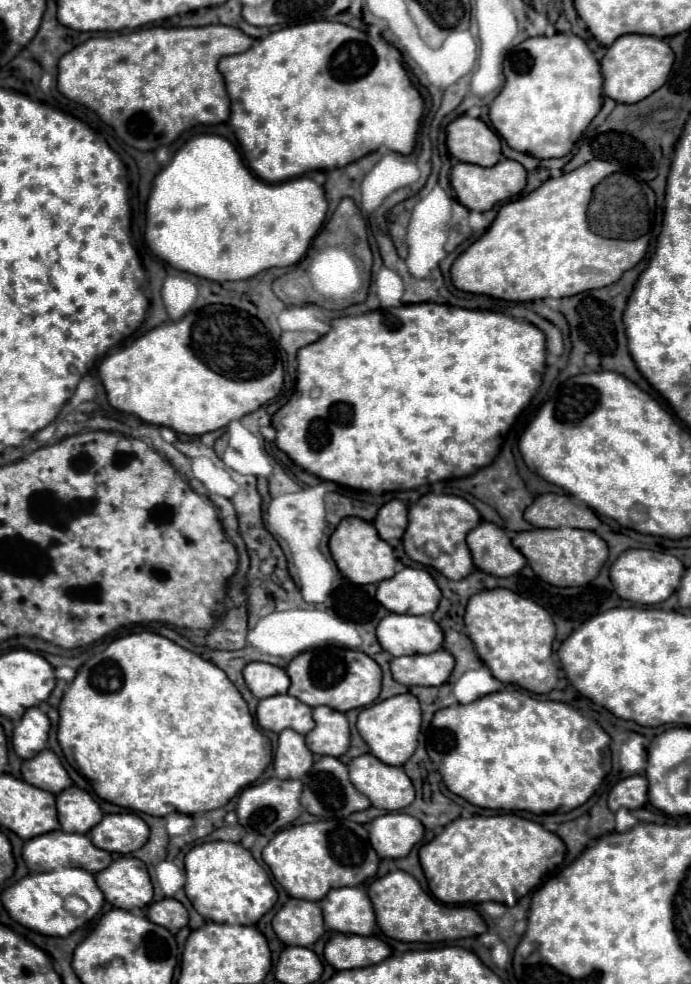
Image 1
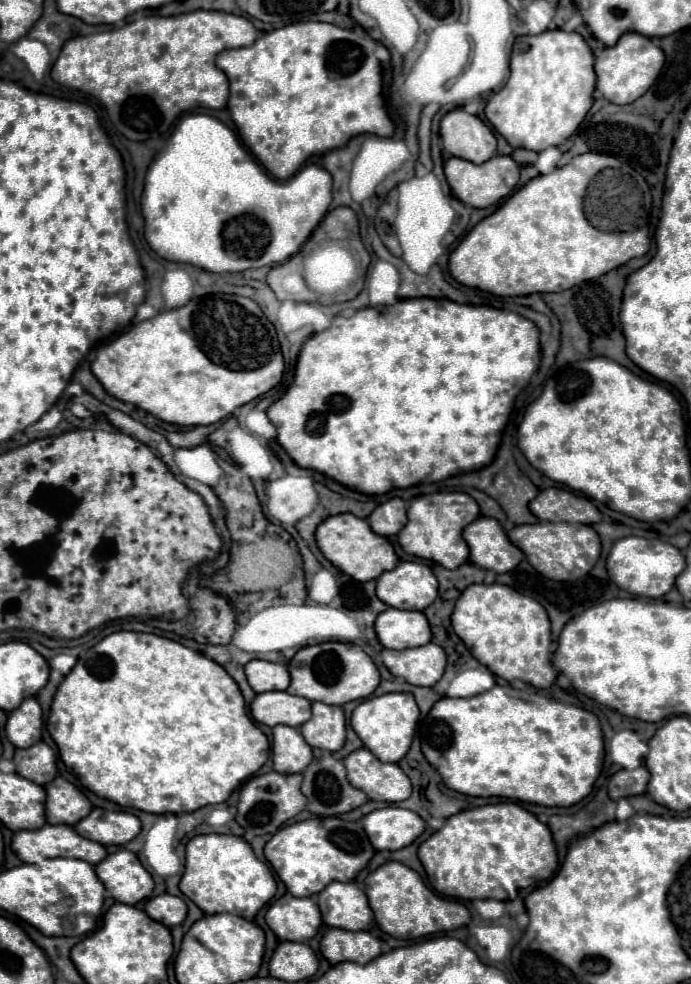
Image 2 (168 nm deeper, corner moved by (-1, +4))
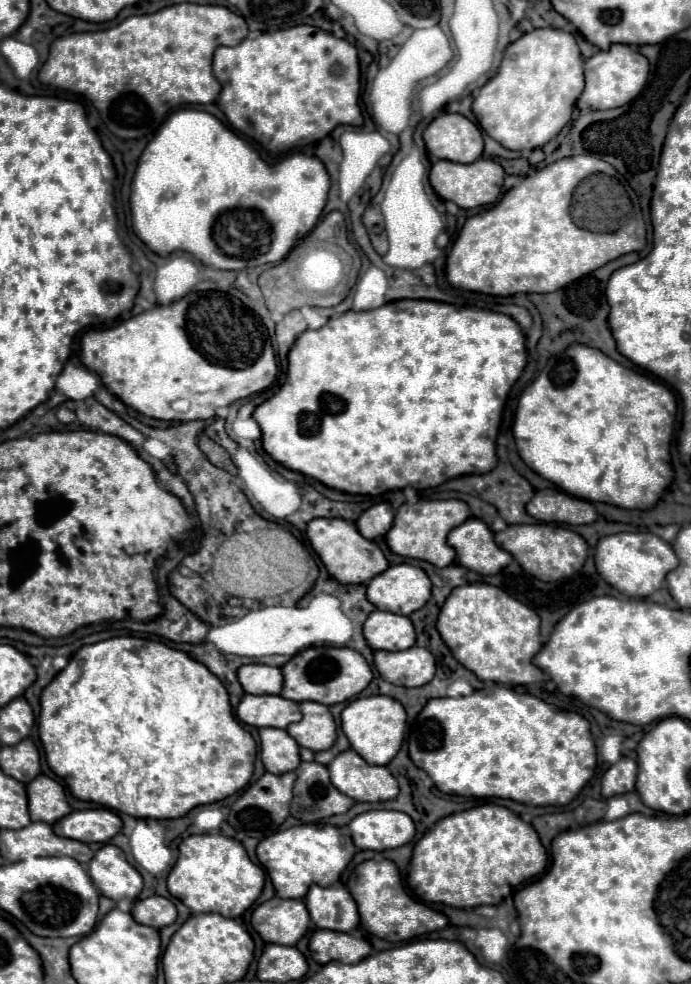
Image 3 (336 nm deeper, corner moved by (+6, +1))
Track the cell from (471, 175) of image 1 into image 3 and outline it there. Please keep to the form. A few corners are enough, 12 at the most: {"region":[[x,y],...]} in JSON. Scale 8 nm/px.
{"region":[[437,160],[429,182],[437,196],[465,210],[493,204],[503,168]]}

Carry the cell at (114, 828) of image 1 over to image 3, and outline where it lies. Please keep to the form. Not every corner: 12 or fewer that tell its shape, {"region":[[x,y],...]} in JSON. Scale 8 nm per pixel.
{"region":[[105,808],[73,810],[53,824],[79,842],[107,842],[121,818]]}

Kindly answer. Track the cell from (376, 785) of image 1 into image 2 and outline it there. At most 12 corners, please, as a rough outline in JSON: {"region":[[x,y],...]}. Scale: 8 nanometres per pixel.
{"region":[[366,747],[344,759],[348,779],[372,801],[400,803],[412,783]]}

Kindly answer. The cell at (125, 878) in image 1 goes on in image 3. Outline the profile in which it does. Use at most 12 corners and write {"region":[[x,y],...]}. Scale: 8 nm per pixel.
{"region":[[105,844],[89,862],[103,896],[135,900],[141,874],[125,852]]}

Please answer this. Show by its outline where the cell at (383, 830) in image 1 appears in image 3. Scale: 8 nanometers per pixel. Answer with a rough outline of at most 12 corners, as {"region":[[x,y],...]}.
{"region":[[371,810],[349,822],[357,850],[413,840],[413,820]]}

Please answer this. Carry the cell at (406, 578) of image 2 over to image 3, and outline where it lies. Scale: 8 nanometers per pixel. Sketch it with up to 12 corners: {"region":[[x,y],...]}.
{"region":[[411,564],[389,566],[367,584],[379,610],[409,616],[431,596]]}

